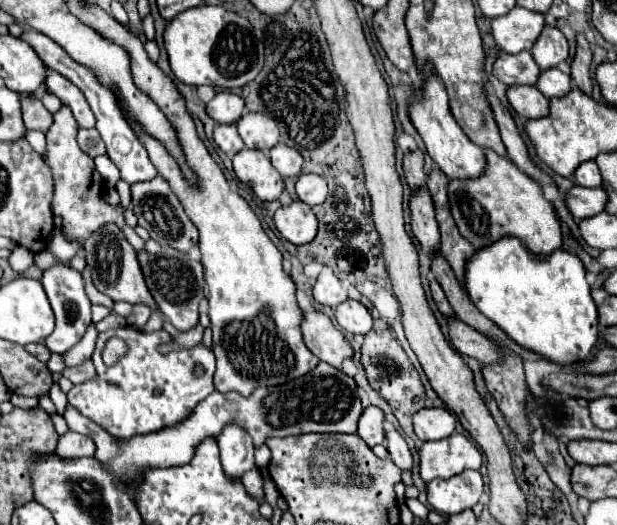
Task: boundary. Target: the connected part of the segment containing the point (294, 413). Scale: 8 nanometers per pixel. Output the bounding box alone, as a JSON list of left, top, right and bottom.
[64,363,364,483]

